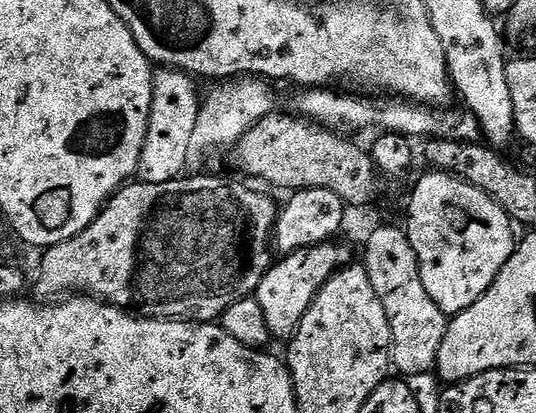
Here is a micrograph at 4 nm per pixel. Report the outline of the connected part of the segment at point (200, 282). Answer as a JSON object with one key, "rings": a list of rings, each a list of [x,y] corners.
{"rings":[[[181,175],[175,181],[164,183],[146,183],[137,180],[116,190],[108,200],[107,205],[100,210],[86,227],[76,237],[66,239],[62,243],[52,245],[43,250],[40,256],[40,278],[36,281],[35,296],[40,299],[60,299],[65,295],[88,295],[98,301],[107,301],[120,309],[139,311],[146,317],[162,317],[165,319],[191,319],[197,323],[212,323],[223,318],[224,312],[234,303],[244,297],[255,294],[258,283],[264,278],[264,272],[273,264],[274,257],[268,254],[268,247],[273,244],[273,234],[276,227],[278,205],[275,205],[264,193],[255,193],[244,185],[232,185],[228,177],[188,177]]]}

